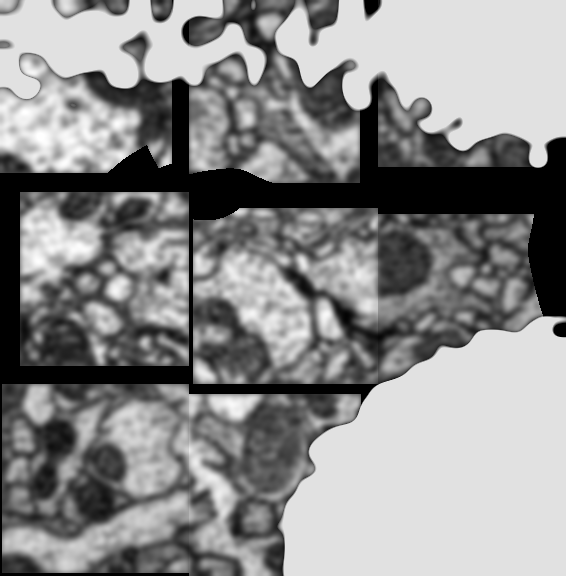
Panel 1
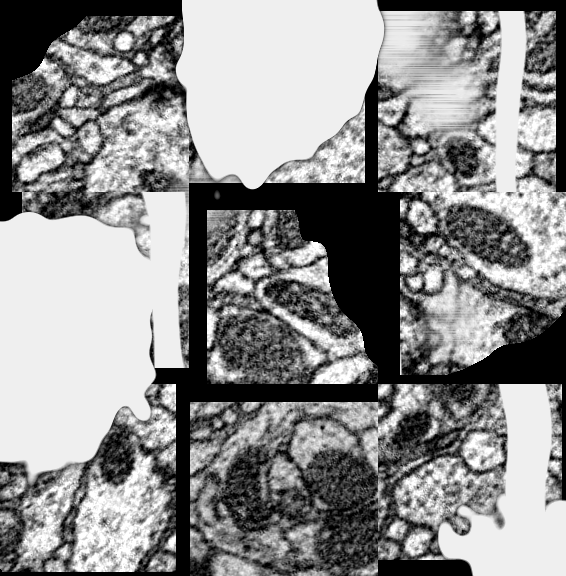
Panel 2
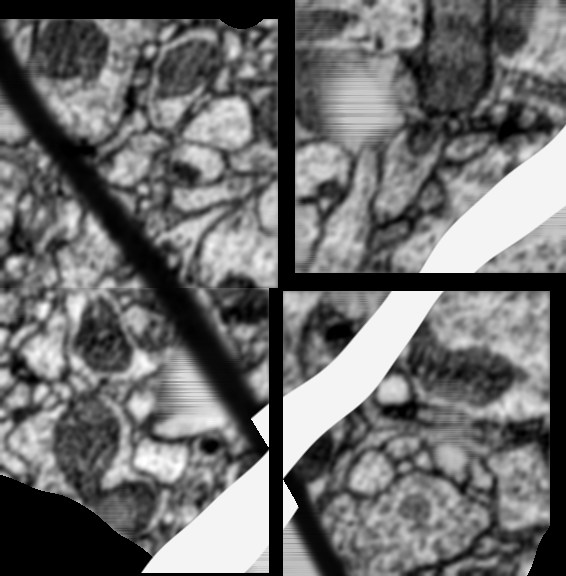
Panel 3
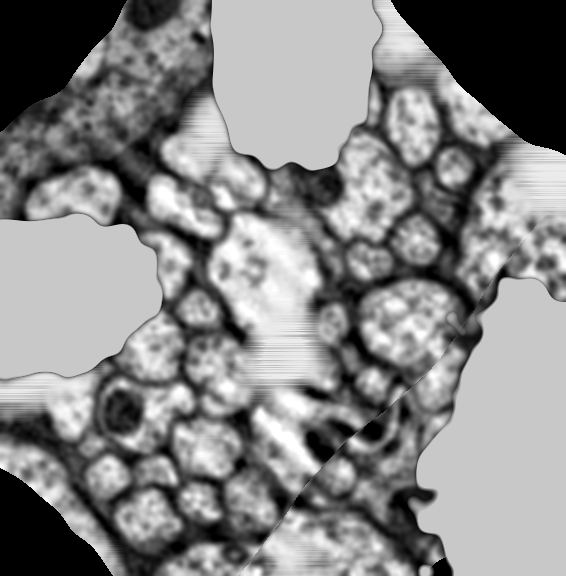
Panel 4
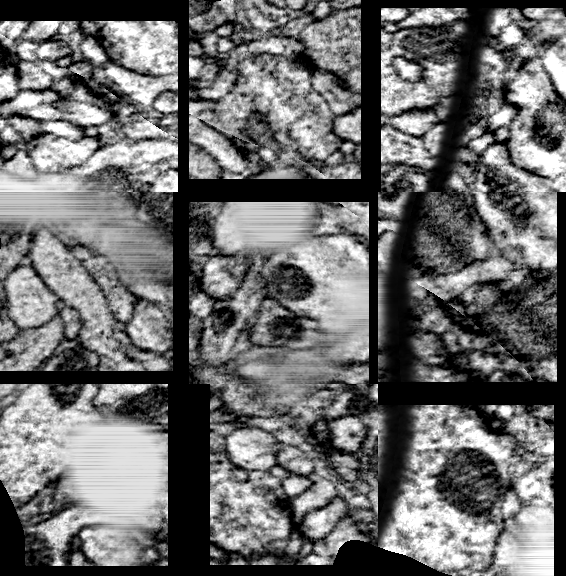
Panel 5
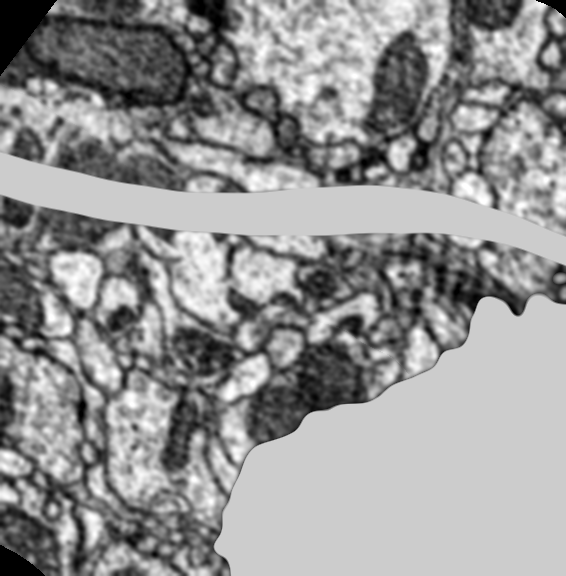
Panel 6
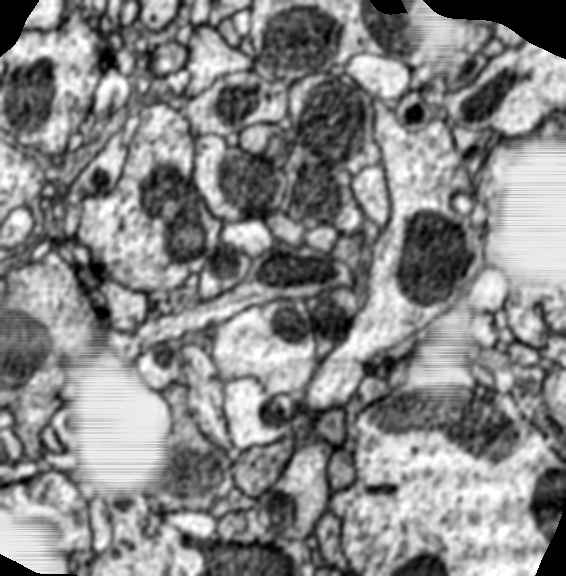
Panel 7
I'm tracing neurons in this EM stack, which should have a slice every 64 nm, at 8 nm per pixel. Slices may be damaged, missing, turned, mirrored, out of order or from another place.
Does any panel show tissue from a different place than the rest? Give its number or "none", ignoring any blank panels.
4

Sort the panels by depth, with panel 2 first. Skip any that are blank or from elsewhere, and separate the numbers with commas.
2, 5, 6, 3, 1, 7

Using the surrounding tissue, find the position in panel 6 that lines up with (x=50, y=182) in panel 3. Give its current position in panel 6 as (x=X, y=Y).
(x=134, y=517)

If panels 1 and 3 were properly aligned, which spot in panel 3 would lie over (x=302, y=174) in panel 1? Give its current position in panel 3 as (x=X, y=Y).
(x=538, y=451)

